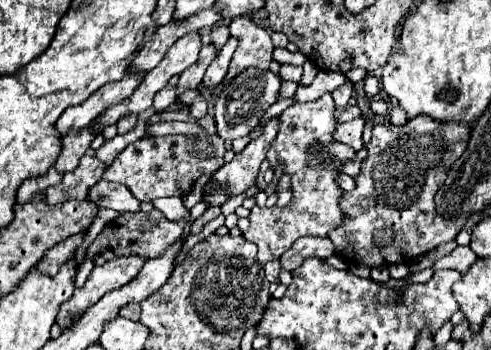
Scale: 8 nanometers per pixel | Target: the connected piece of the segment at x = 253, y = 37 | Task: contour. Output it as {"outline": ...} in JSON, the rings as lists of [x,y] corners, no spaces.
{"outline":[[[242,16],[230,22],[230,36],[238,38],[238,48],[232,56],[228,78],[236,78],[248,66],[258,66],[268,70],[274,46],[270,34],[264,28],[256,26],[254,22]]]}

